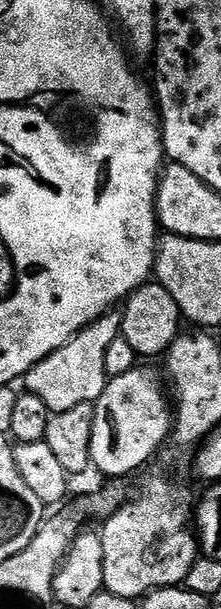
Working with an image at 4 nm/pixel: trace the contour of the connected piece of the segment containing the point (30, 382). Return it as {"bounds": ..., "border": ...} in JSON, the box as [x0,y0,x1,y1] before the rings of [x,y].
{"bounds":[23,311,120,414],"border":[[[120,311],[106,312],[104,316],[76,332],[66,344],[59,346],[59,350],[47,354],[43,362],[36,364],[23,378],[24,391],[39,398],[50,414],[72,410],[75,406],[84,404],[96,404],[111,379],[107,374],[107,350],[120,334]]]}

